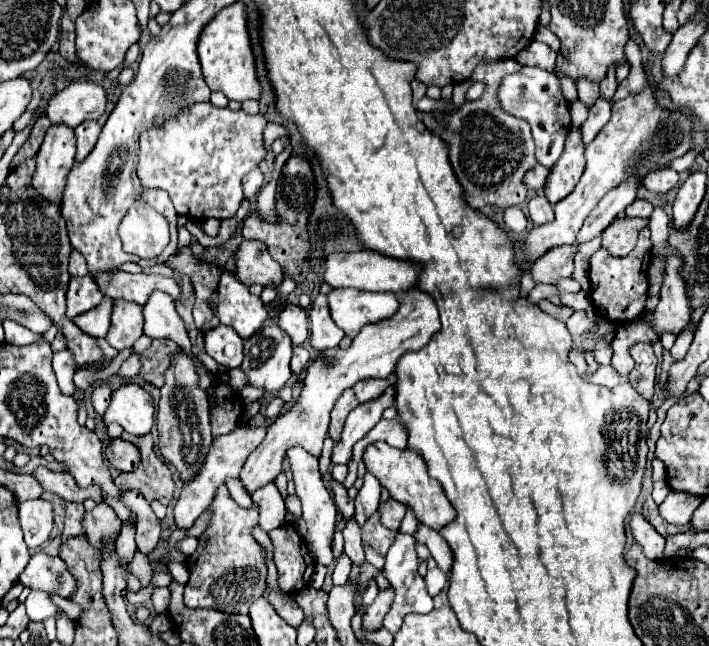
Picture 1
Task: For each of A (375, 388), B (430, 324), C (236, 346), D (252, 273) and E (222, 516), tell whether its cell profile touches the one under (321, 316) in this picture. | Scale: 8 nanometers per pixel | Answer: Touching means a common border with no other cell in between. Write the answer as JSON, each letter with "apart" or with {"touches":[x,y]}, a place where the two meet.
{"A":"apart","B":{"touches":[329,348]},"C":"apart","D":"apart","E":"apart"}

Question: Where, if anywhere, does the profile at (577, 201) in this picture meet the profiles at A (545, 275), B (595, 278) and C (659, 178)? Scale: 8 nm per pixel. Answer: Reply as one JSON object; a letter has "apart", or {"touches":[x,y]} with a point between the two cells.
{"A":{"touches":[553,247]},"B":"apart","C":{"touches":[655,169]}}

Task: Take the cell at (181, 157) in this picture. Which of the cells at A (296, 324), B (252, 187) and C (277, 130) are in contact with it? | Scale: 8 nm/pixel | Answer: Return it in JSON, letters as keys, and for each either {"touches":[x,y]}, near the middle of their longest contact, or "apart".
{"A":"apart","B":{"touches":[242,178]},"C":{"touches":[263,138]}}

